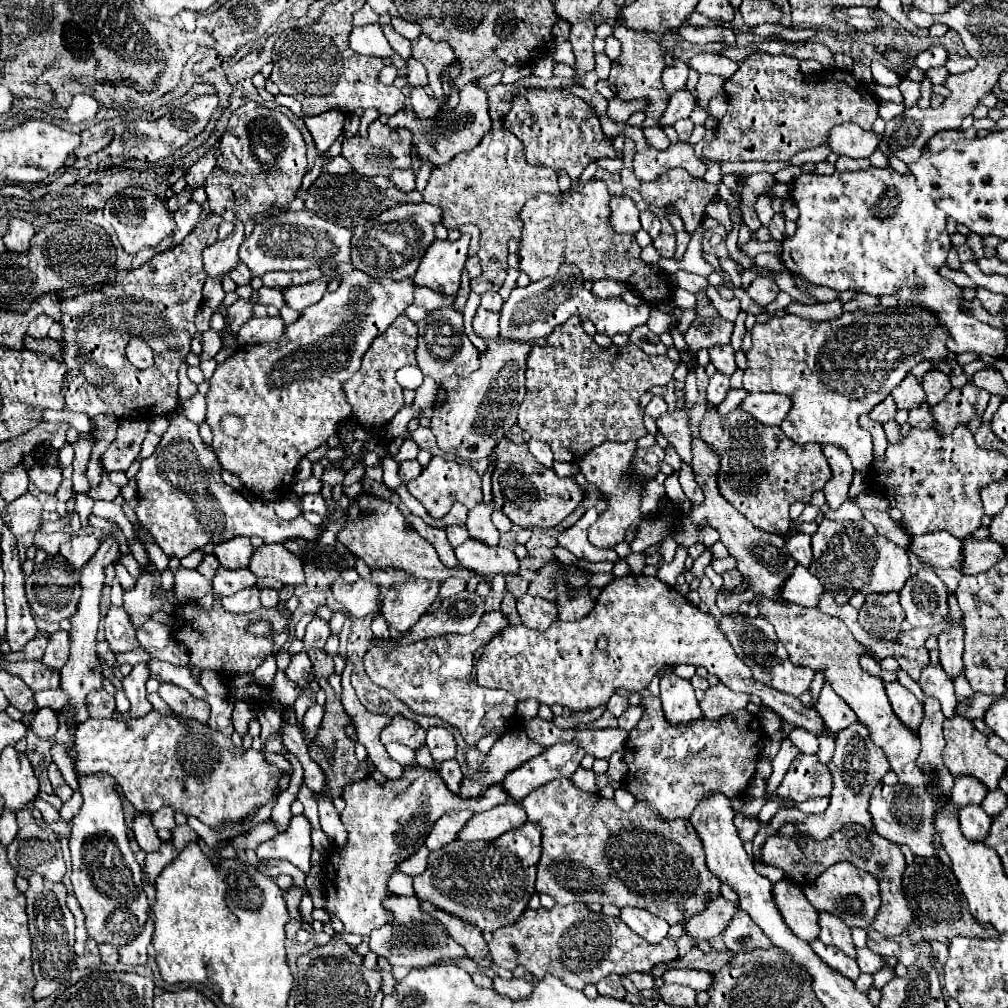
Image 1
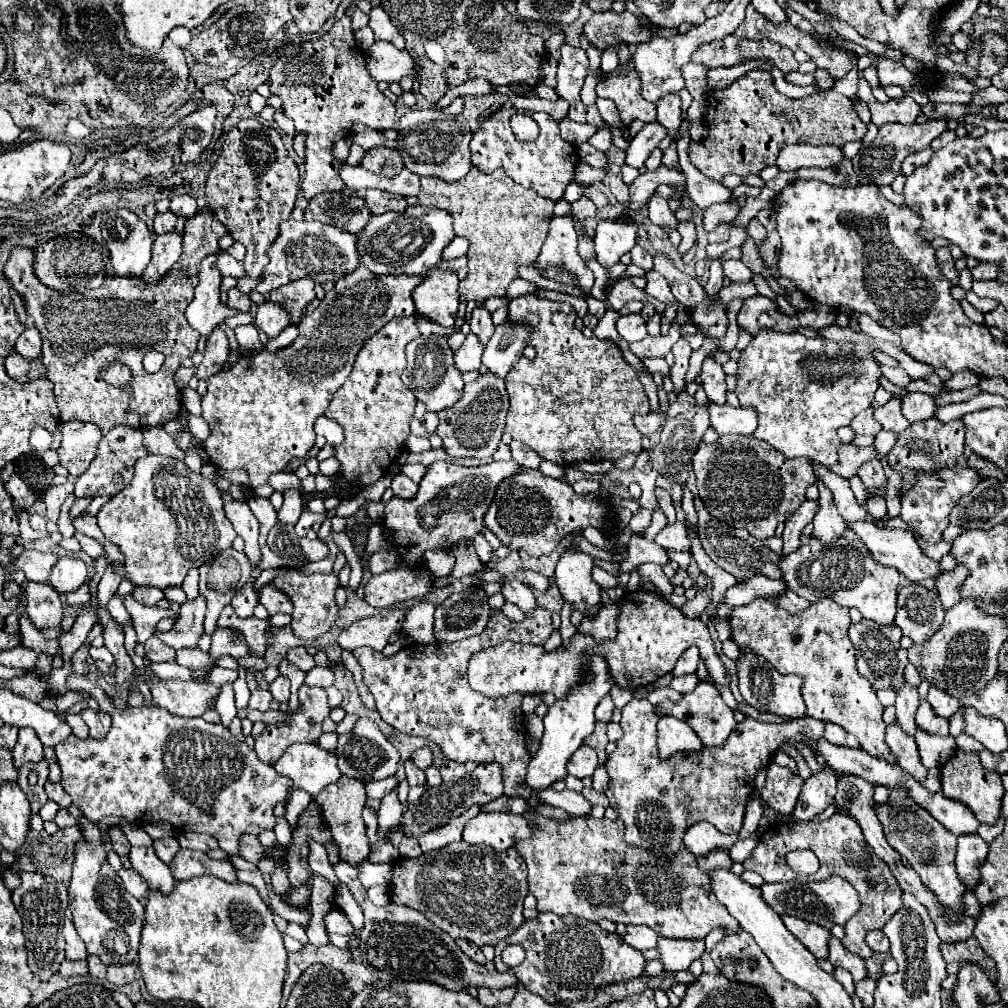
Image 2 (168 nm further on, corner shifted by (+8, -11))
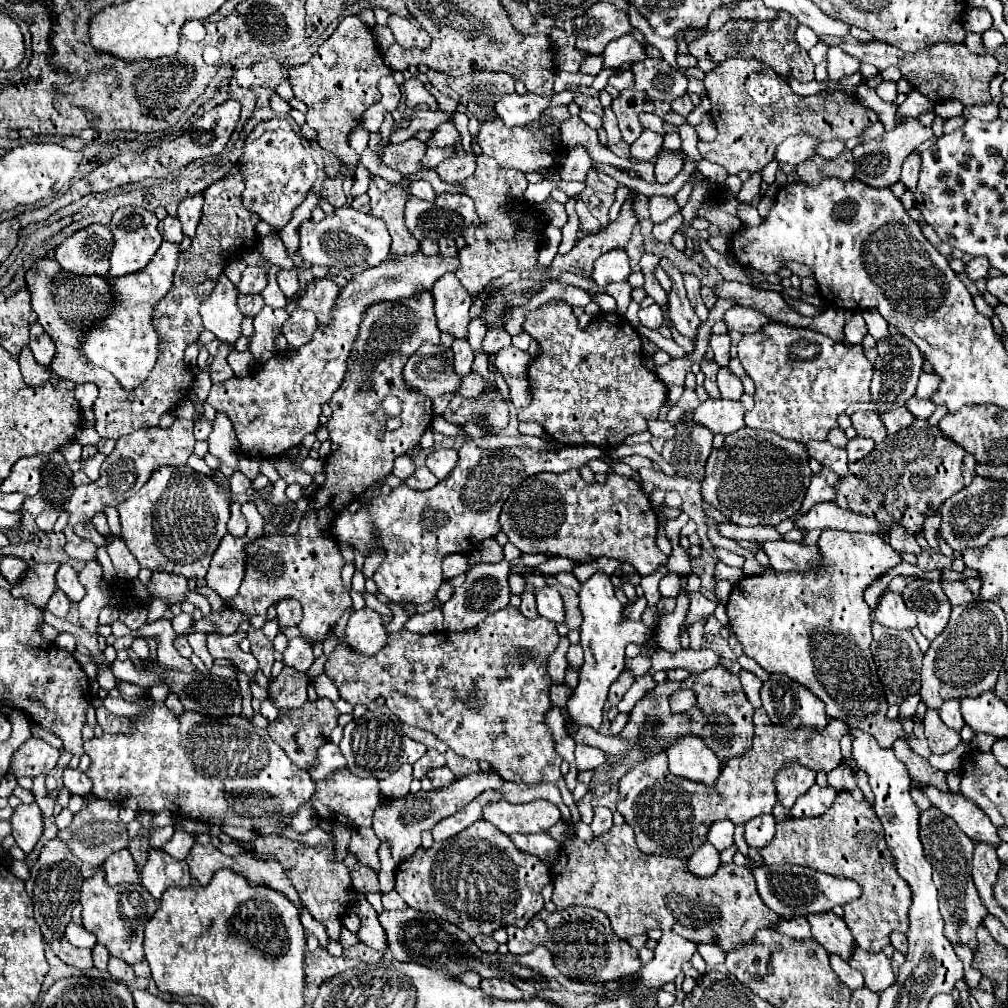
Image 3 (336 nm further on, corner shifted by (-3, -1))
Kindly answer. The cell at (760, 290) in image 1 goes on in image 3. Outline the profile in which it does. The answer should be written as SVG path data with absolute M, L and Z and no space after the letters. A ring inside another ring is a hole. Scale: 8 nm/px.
M733 306L733 308L729 308L725 312L723 320L725 320L729 330L737 330L741 334L749 334L749 332L759 332L759 328L767 322L767 316L755 312L753 308Z

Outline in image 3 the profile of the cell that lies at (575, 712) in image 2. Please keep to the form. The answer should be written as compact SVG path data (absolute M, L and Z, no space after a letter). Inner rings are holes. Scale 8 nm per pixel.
M595 572L587 582L581 584L581 612L583 612L583 624L581 624L581 648L585 652L585 662L581 666L581 678L575 688L575 694L567 702L569 720L573 728L591 726L599 730L603 720L603 704L607 700L609 686L619 678L619 674L625 668L625 646L629 642L633 644L645 644L653 636L653 632L639 620L629 620L623 614L623 604L615 598L613 584L607 574Z

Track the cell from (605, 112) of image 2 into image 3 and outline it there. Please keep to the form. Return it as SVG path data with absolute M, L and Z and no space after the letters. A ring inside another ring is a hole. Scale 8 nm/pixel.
M641 116L641 124L653 132L657 132L659 136L665 136L665 130L663 130L663 120L659 116Z

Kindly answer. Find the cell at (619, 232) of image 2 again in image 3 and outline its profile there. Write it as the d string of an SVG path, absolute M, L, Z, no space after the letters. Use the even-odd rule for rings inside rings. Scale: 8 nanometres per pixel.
M611 250L599 256L593 266L593 282L601 288L611 282L623 282L629 276L629 258L623 250Z

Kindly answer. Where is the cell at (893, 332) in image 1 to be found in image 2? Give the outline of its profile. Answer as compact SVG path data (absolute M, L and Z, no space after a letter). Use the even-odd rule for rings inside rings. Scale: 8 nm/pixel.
M760 330L742 350L736 376L740 404L752 406L760 412L760 426L754 434L756 438L768 442L786 458L806 456L826 468L832 468L838 464L838 448L842 444L838 438L838 428L848 426L862 410L872 406L874 394L880 388L878 380L882 378L882 372L874 352L842 350L836 342L824 340L820 336L806 338L798 332Z

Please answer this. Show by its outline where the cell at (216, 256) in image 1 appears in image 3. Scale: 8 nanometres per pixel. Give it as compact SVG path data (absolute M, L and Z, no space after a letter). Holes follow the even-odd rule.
M221 276L219 284L199 310L205 330L213 332L225 344L233 344L241 336L243 314L239 312L239 308L235 308L235 298L235 286L229 282L227 276Z

